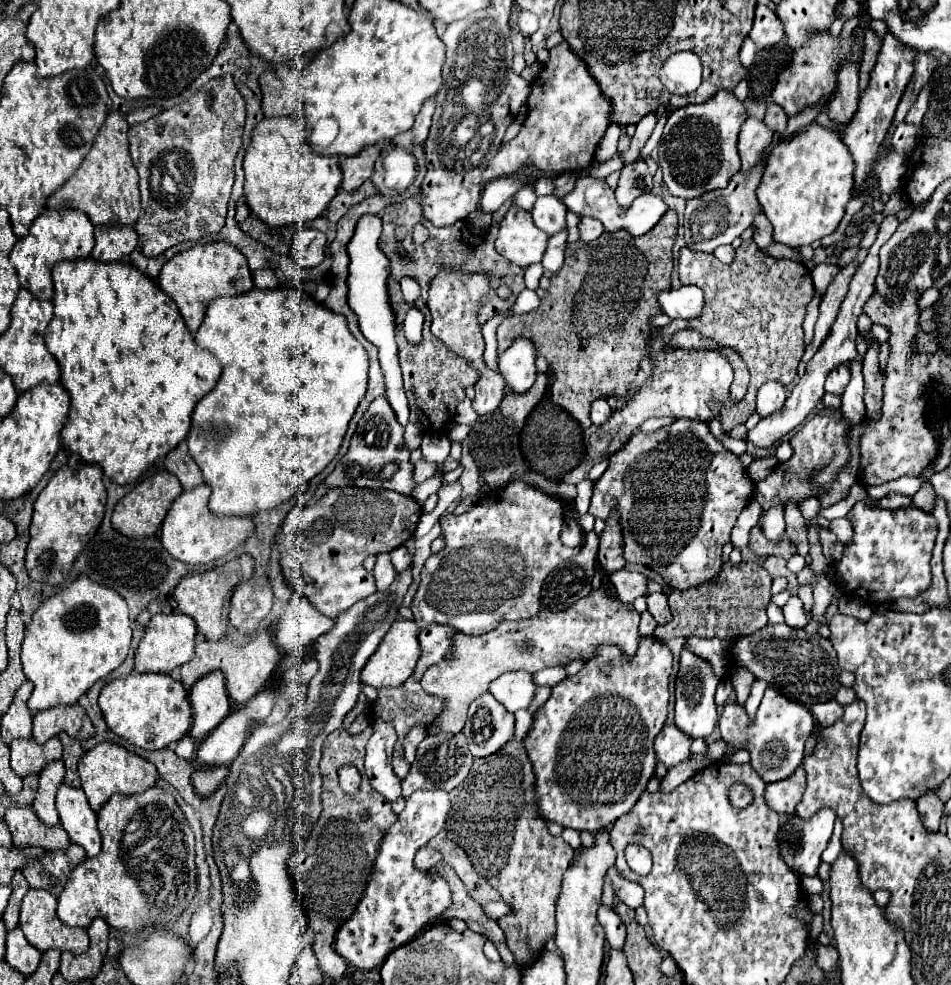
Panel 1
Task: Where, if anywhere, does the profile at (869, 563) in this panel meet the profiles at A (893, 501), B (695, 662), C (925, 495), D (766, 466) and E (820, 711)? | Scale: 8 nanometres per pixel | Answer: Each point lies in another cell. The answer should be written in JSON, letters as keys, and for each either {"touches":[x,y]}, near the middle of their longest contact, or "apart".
{"A":{"touches":[894,508]},"B":"apart","C":{"touches":[921,508]},"D":"apart","E":"apart"}

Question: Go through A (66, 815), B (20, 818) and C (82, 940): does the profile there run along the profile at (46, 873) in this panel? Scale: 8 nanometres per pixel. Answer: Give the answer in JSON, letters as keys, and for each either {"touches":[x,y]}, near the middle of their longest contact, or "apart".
{"A":{"touches":[80,847]},"B":{"touches":[60,850]},"C":{"touches":[45,890]}}

